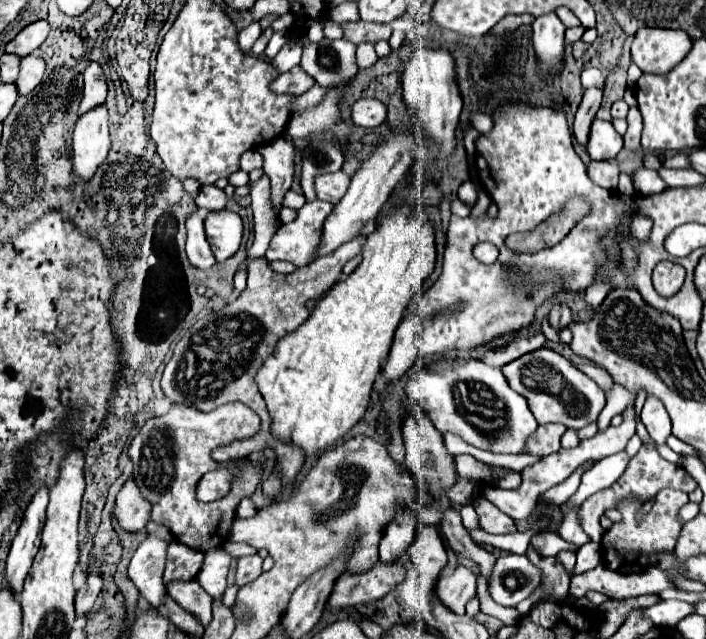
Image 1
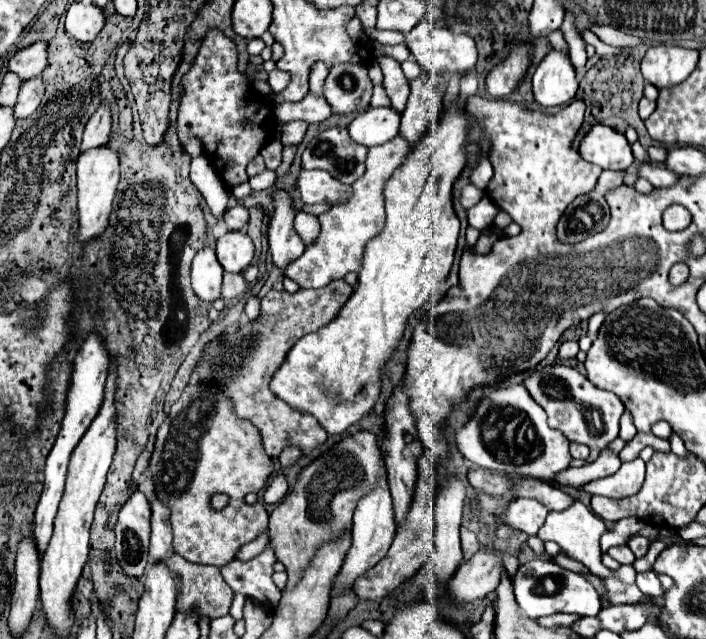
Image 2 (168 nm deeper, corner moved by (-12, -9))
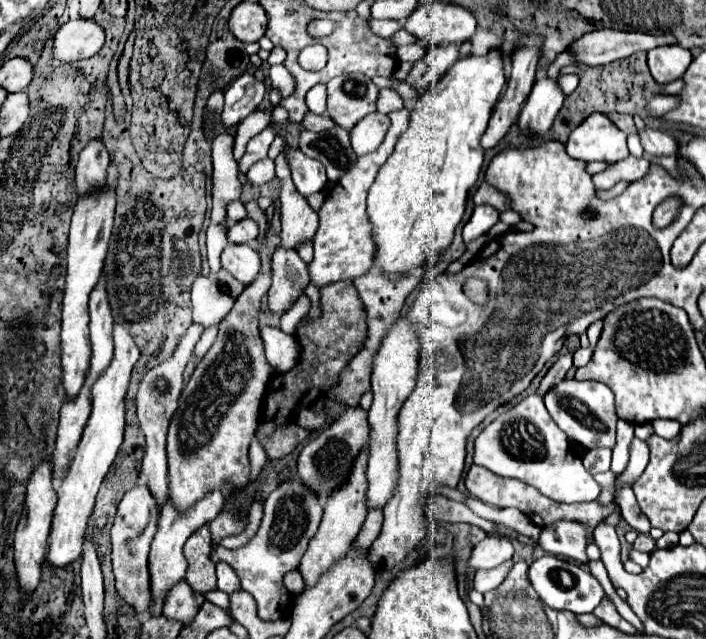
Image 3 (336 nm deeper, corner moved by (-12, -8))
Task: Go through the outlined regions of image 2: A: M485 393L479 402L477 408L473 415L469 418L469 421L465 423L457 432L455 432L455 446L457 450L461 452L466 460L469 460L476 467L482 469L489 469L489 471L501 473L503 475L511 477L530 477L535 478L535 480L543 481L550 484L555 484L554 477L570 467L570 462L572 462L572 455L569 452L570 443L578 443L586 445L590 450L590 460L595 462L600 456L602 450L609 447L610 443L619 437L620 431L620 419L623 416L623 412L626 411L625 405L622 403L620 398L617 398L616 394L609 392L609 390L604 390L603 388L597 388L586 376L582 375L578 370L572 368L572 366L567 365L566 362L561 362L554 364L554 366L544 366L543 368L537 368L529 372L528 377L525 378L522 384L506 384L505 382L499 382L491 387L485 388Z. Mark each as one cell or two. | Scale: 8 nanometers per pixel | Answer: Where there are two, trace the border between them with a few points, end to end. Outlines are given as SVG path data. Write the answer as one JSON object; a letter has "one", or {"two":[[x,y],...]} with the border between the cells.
{"A":{"two":[[523,383],[522,385],[531,397],[545,411],[547,422],[570,442]]}}

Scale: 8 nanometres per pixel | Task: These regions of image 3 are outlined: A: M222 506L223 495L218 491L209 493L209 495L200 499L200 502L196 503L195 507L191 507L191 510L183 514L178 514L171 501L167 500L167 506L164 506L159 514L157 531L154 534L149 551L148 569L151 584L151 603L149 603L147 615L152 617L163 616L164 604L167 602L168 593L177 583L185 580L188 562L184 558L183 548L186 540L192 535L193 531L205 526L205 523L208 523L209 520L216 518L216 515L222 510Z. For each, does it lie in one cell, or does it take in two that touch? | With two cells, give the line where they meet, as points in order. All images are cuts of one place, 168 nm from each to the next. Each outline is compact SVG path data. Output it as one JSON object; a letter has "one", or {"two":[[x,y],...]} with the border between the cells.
{"A":"one"}

